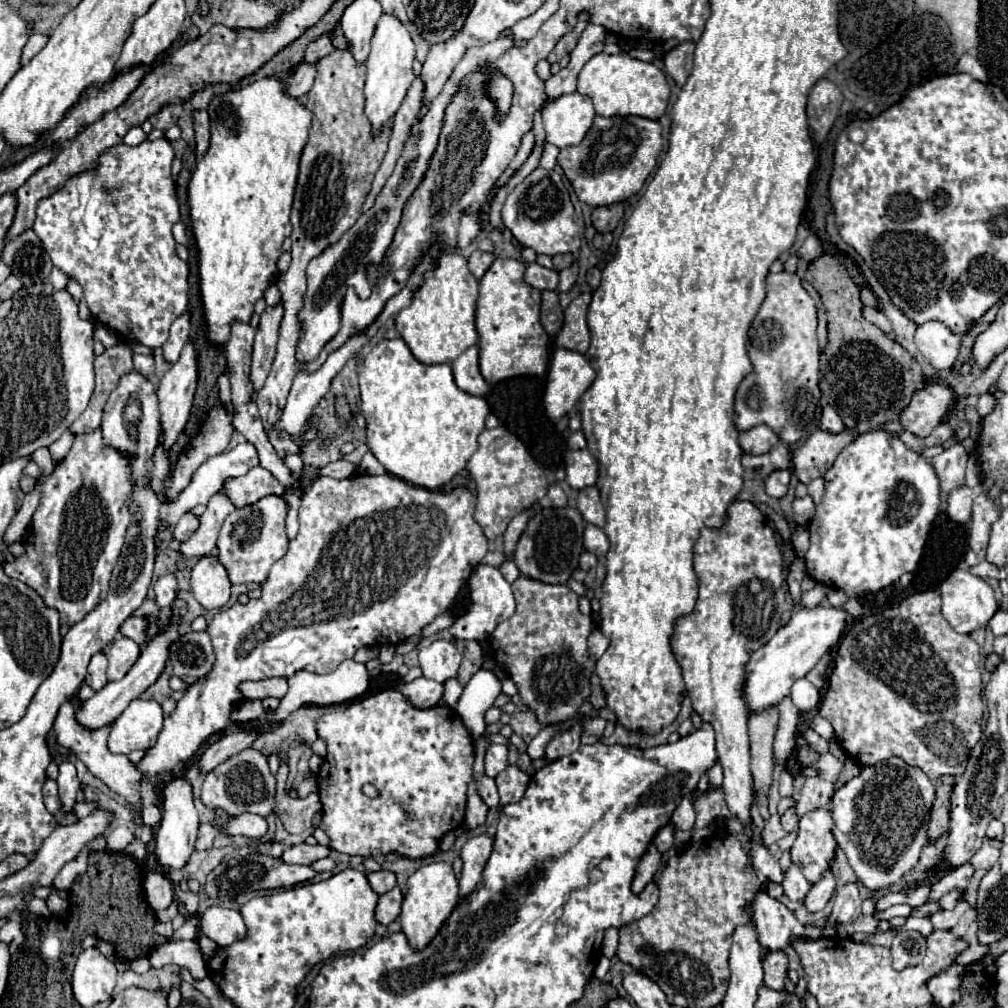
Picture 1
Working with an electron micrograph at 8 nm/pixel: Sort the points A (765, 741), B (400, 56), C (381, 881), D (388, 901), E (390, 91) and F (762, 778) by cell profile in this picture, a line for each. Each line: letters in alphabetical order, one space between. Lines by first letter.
A F
B E
C
D

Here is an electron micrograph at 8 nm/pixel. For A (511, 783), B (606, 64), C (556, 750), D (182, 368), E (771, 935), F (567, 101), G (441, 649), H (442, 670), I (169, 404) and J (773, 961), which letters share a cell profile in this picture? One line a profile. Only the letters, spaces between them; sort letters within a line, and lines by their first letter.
A
B
C
D I
E
F
G H
J

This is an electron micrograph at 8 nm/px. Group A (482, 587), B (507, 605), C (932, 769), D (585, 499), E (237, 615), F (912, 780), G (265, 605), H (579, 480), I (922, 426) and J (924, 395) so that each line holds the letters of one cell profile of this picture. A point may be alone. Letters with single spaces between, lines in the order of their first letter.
A B
C
D
E G
F
H
I J

